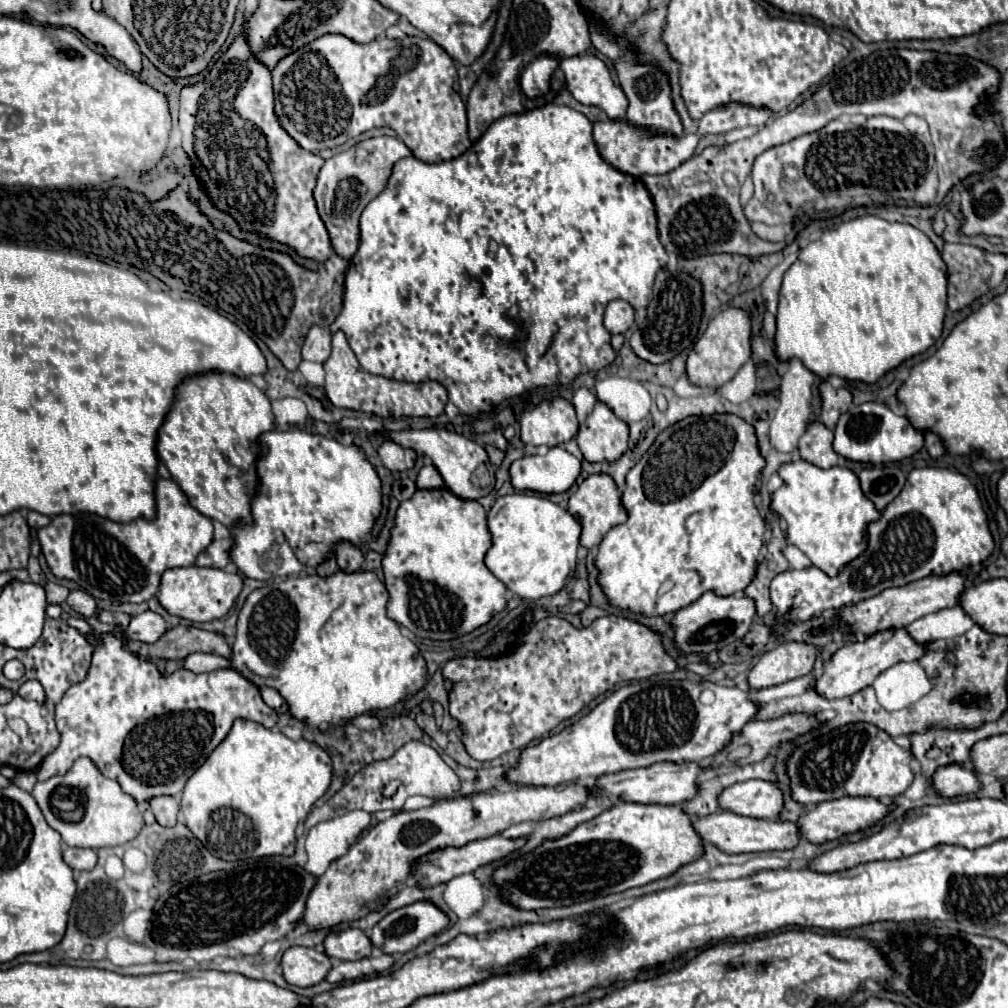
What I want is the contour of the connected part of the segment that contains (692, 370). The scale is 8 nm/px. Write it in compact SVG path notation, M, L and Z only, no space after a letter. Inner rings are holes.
M727 306L709 322L705 334L695 342L693 354L689 354L687 358L687 376L695 386L719 388L727 380L731 380L749 358L751 358L751 316L743 308Z

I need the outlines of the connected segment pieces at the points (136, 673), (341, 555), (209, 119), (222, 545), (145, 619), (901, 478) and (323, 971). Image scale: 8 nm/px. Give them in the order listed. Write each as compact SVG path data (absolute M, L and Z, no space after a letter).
M71 616L67 624L75 626L93 644L93 660L87 678L79 684L73 684L55 708L61 744L41 762L35 772L37 780L67 774L77 758L87 756L103 772L103 776L117 780L123 792L133 796L137 802L149 802L155 796L179 796L185 788L187 776L191 776L207 760L207 756L225 740L237 718L259 722L265 728L273 728L277 724L277 712L273 720L273 708L269 708L261 700L259 688L233 668L201 674L195 674L187 668L179 668L173 674L165 676L151 660L143 660L129 652L121 644L121 640L111 632L97 632L85 618Z
M341 542L341 544L337 546L335 556L337 556L339 570L349 572L349 574L351 574L351 572L359 572L359 570L361 570L363 554L361 554L361 550L359 550L359 548L355 548L355 546L351 546L351 544Z
M251 12L243 14L241 32L229 44L229 48L221 54L221 58L209 68L209 74L197 82L189 84L181 90L181 108L179 108L179 130L183 134L181 146L189 160L193 162L193 174L207 184L207 192L217 210L235 218L241 230L261 234L279 244L287 244L301 258L315 260L323 264L331 254L331 238L329 232L317 212L317 204L313 198L317 174L325 160L319 154L307 152L291 140L287 130L279 124L279 118L273 110L273 86L271 86L271 70L263 68L255 56L251 56L251 48L247 48L247 20Z
M233 538L213 540L211 546L199 554L197 566L211 566L211 568L225 568L231 562L231 548L235 546Z
M141 612L137 616L131 618L129 626L127 626L127 636L131 640L141 640L141 642L155 642L163 636L163 632L167 632L167 622L161 614L157 612Z
M887 464L863 468L859 472L859 480L865 496L877 506L877 510L883 510L901 492L905 484L905 474L899 470L899 466Z
M322 944L312 948L303 946L289 948L281 958L281 966L285 980L291 986L299 986L299 988L319 984L333 968Z

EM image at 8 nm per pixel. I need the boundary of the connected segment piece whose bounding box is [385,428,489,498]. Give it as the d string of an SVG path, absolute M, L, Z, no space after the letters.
M437 428L387 432L385 438L391 438L393 442L401 444L403 448L413 448L415 452L429 456L433 460L435 468L439 470L439 474L443 476L447 490L455 492L455 496L459 496L459 498L475 498L475 494L471 492L471 488L473 488L471 476L479 468L479 464L489 464L489 456L487 456L483 446L479 446L477 442L473 442L473 440L465 438L463 434L457 434L453 430L437 430Z

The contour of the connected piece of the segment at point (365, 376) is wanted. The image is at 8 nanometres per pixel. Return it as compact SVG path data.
M337 330L333 334L333 352L323 364L327 378L325 378L325 392L327 398L337 408L351 408L367 414L377 414L381 418L399 419L402 417L429 417L435 418L443 412L447 404L447 390L435 382L421 382L421 384L409 384L409 382L397 382L383 376L373 376L365 372L355 358L355 352L351 350L345 334Z

